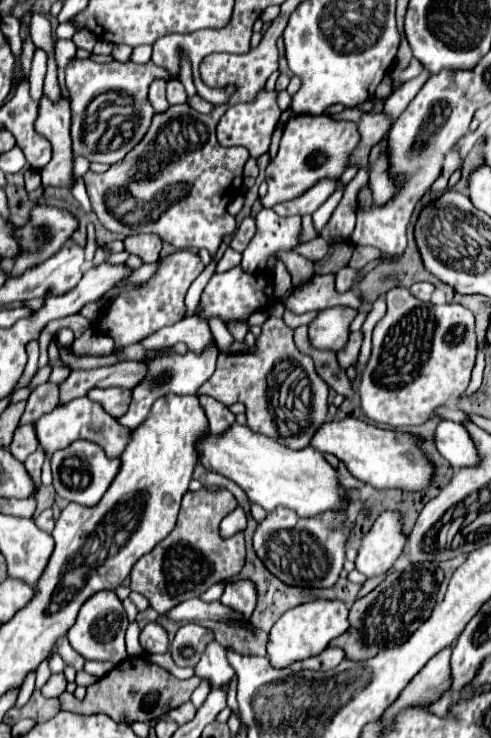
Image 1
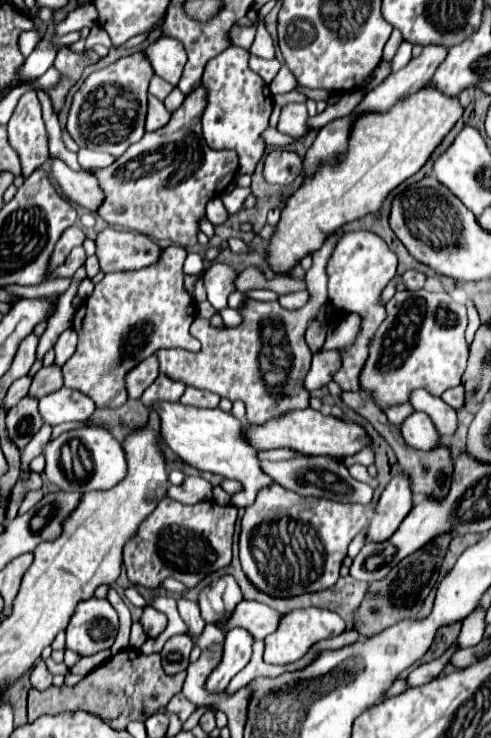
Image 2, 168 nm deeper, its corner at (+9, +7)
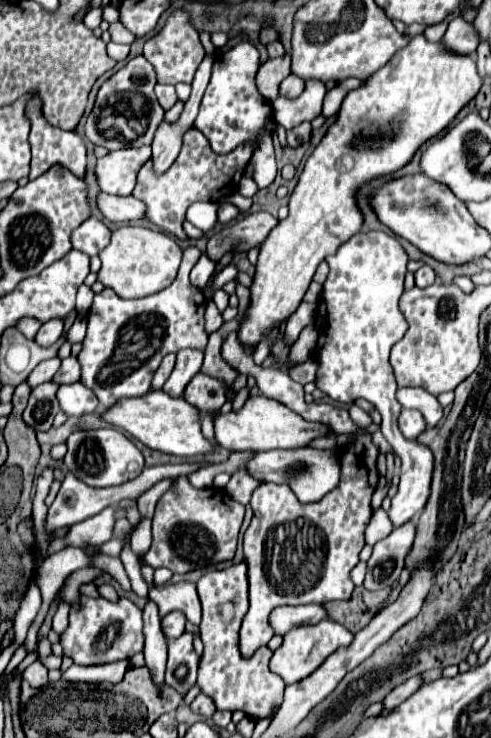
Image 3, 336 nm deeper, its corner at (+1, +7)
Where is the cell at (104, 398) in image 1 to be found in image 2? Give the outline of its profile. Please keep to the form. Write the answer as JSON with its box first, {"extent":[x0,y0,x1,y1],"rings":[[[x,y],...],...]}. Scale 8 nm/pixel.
{"extent":[62,246,200,408],"rings":[[[166,246],[152,266],[132,272],[112,272],[96,284],[92,296],[82,302],[74,316],[72,326],[78,342],[72,358],[62,366],[66,388],[90,396],[98,408],[118,408],[128,400],[124,374],[136,362],[142,362],[160,348],[200,350],[200,342],[190,334],[196,308],[184,290],[182,266],[186,254],[182,246]]]}

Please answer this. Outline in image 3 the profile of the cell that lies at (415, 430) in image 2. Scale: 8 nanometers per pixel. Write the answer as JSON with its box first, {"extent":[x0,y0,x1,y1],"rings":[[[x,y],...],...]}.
{"extent":[398,410,426,438],"rings":[[[402,410],[398,416],[398,428],[406,438],[416,438],[426,430],[426,422],[418,410]]]}

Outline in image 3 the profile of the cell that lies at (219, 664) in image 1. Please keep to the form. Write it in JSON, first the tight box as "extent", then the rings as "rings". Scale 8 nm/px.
{"extent":[150,582,200,622],"rings":[[[179,582],[176,584],[164,584],[164,586],[150,586],[150,600],[153,600],[159,609],[162,619],[172,610],[180,610],[186,614],[190,622],[200,622],[200,600],[196,594],[196,584],[192,582]]]}

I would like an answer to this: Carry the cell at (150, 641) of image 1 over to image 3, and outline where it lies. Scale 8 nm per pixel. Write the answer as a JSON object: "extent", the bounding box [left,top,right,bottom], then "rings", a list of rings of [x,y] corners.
{"extent":[162,612,186,640],"rings":[[[170,612],[164,620],[162,620],[162,630],[166,634],[168,640],[174,640],[178,638],[180,634],[184,634],[184,628],[186,628],[186,616],[182,612]]]}

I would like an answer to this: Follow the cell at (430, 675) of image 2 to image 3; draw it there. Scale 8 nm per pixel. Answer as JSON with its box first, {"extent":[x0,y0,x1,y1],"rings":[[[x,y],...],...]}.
{"extent":[382,676,422,710],"rings":[[[416,676],[416,678],[410,678],[408,682],[404,682],[404,684],[400,684],[400,686],[396,686],[384,700],[382,700],[382,706],[384,706],[384,710],[392,710],[392,708],[396,708],[398,704],[402,704],[408,696],[412,696],[418,688],[422,686],[422,680],[420,680],[420,676]]]}

